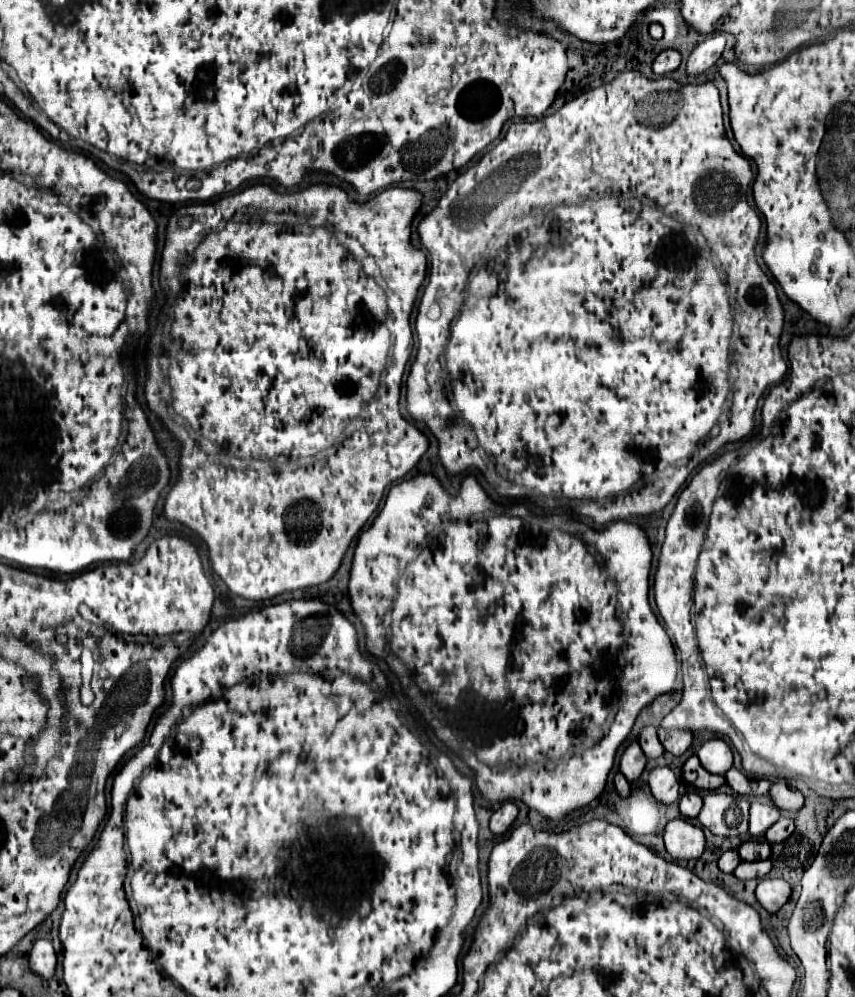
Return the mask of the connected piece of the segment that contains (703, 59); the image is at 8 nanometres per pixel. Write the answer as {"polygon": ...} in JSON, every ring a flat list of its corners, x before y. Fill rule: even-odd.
{"polygon":[[715,33,715,35,709,35,705,37,697,47,695,51,691,53,689,61,687,61,687,73,689,75,697,75,697,73,703,73,707,71,711,65,715,65,725,49,725,37,721,33]]}

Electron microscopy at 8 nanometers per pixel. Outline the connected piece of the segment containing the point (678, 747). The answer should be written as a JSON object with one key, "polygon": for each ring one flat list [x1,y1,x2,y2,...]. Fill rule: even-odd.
{"polygon":[[659,729,659,741,665,751,673,755,683,755,693,741,693,733,689,729]]}

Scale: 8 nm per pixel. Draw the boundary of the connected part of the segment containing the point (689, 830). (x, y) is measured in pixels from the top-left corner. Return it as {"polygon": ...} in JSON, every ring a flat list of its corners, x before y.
{"polygon":[[673,819,665,827,665,847,673,859,699,859,705,849,703,829,685,819]]}

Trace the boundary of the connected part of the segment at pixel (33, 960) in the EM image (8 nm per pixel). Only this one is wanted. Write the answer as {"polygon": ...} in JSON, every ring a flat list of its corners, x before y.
{"polygon":[[47,939,35,941,35,945,29,953,31,971,37,973,39,977,49,979,55,973,55,965,57,965,57,955,55,955,55,949,53,949,51,941,47,941]]}

